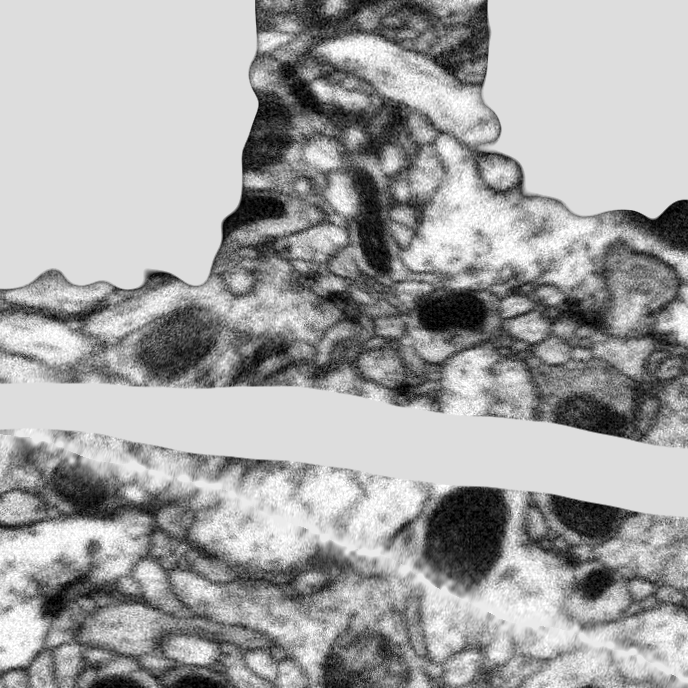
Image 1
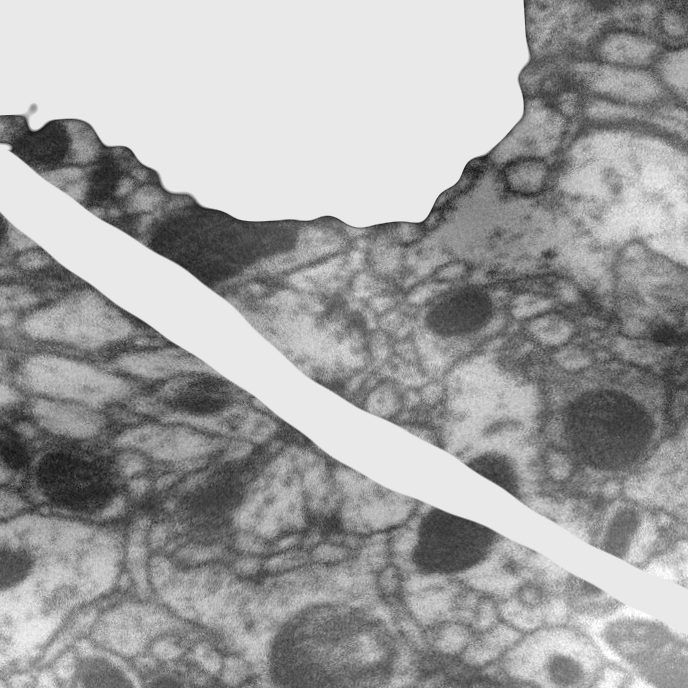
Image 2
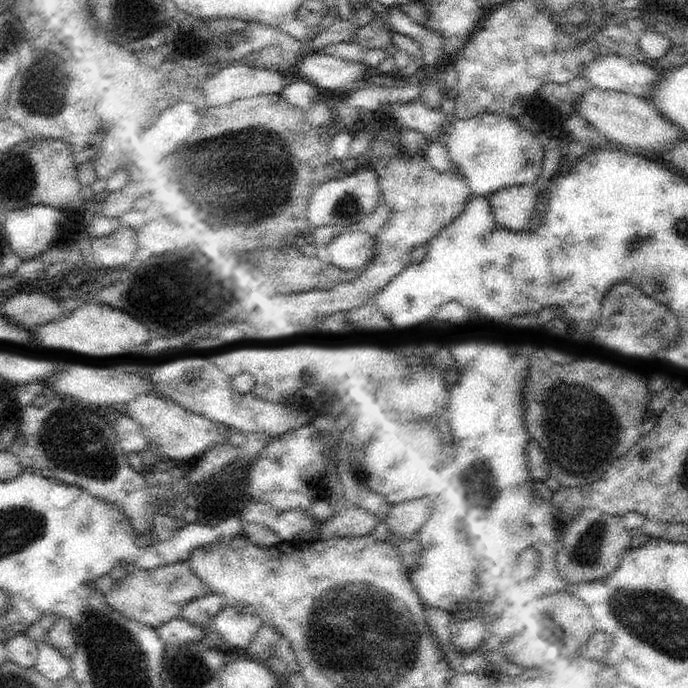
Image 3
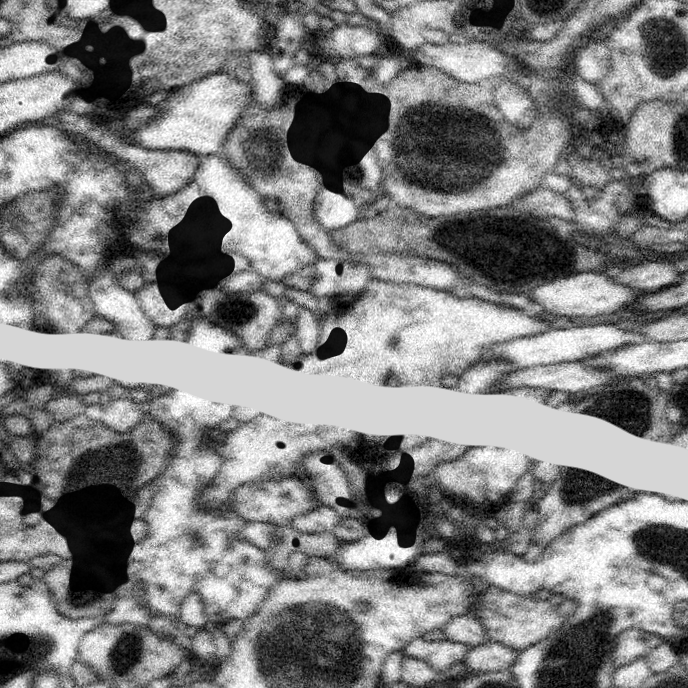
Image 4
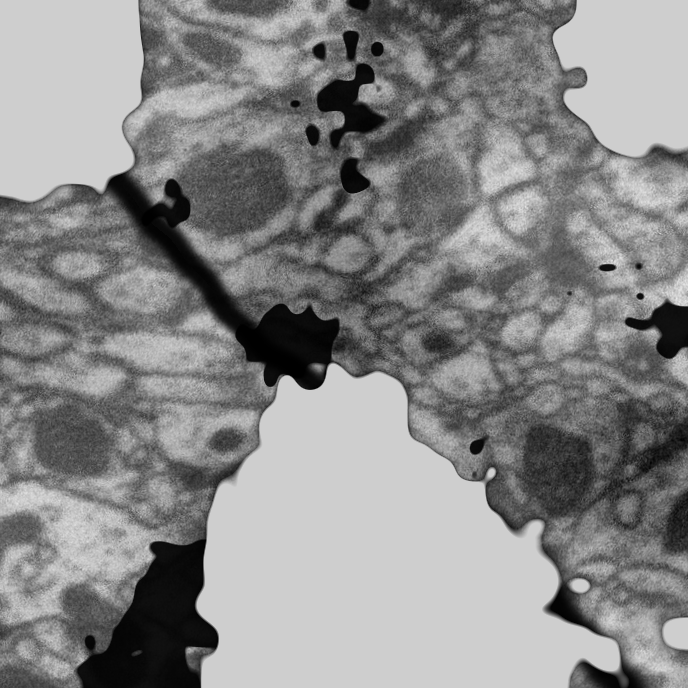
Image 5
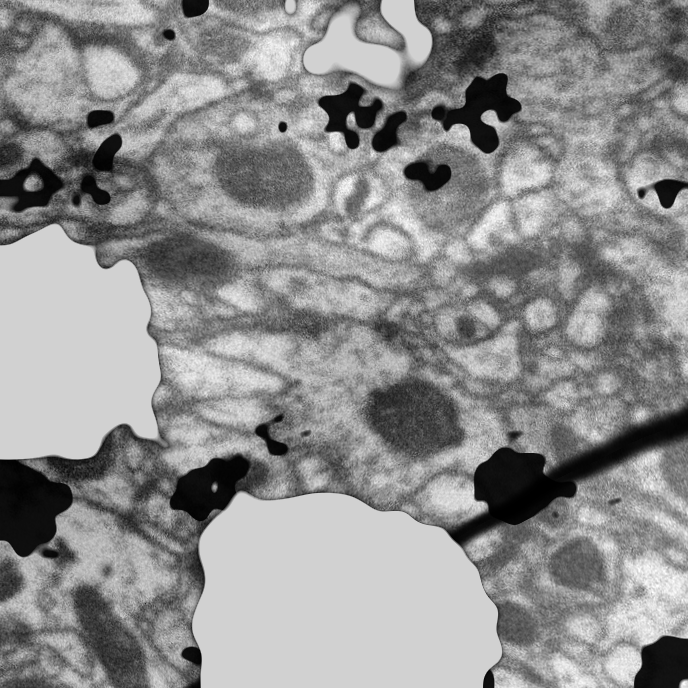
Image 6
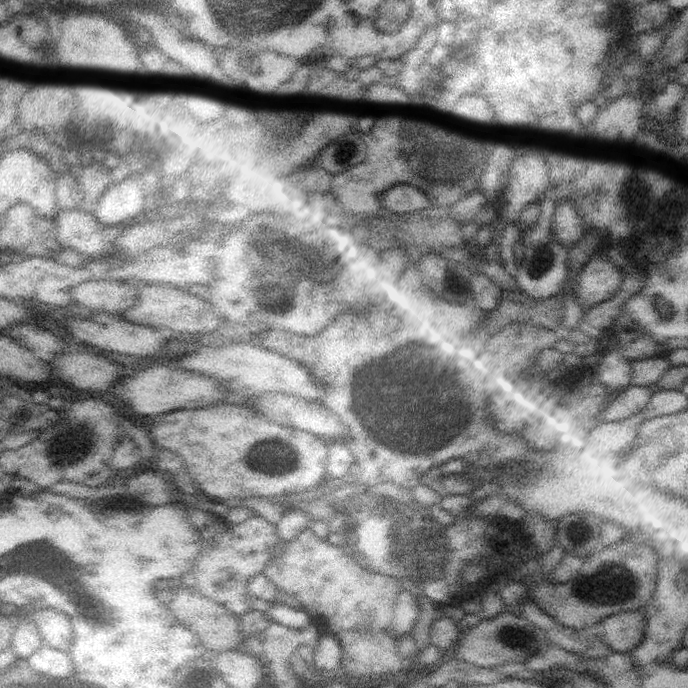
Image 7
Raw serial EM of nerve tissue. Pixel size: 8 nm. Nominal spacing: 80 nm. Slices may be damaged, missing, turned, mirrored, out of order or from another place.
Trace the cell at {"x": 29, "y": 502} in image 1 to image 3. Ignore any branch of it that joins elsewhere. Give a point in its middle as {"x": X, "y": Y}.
{"x": 2, "y": 467}

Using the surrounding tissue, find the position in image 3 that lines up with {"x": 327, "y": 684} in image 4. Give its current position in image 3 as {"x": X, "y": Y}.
{"x": 343, "y": 669}

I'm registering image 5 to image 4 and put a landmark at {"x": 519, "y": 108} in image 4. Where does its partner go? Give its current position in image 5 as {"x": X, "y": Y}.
{"x": 154, "y": 149}

